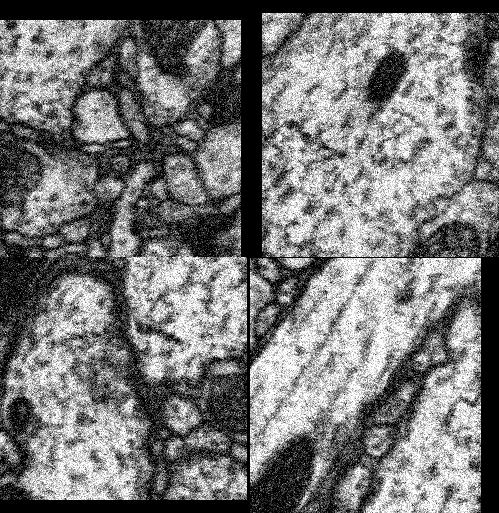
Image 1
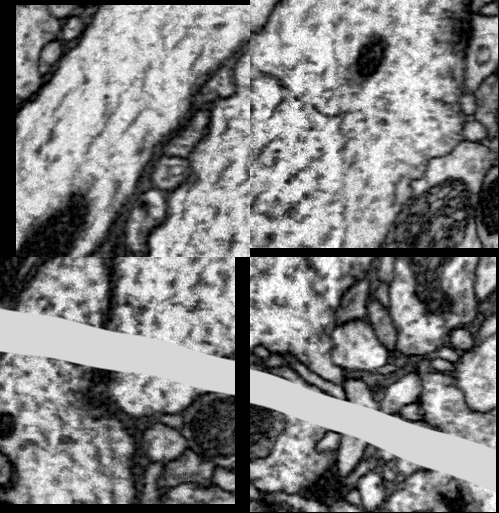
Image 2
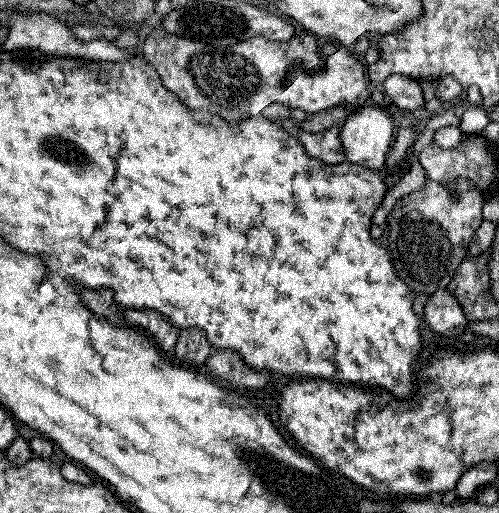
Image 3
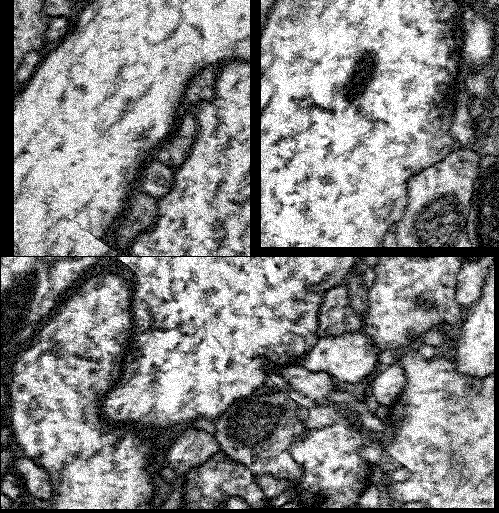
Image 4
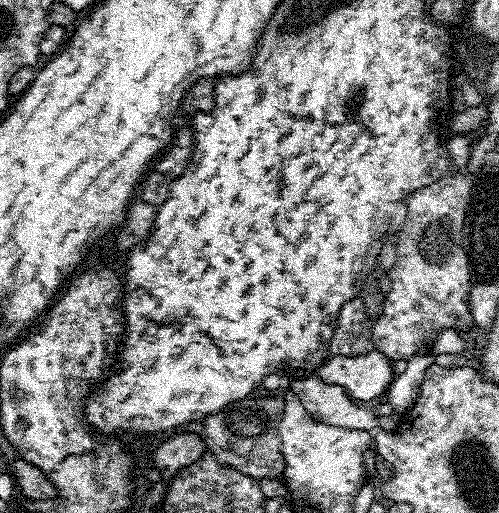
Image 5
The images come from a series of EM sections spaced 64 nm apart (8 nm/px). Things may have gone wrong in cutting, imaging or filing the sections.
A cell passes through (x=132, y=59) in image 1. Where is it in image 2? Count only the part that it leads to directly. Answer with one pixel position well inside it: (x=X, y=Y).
(x=386, y=270)

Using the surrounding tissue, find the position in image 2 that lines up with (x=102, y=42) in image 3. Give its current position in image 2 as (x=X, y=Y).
(x=474, y=106)

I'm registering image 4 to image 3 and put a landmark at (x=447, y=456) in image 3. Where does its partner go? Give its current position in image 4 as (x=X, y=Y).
(x=51, y=444)

